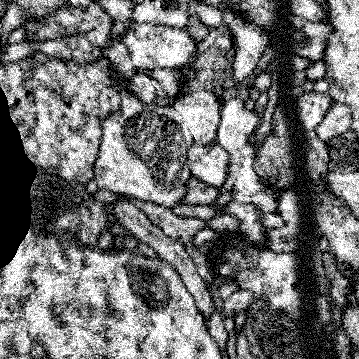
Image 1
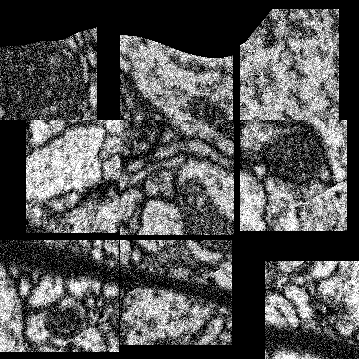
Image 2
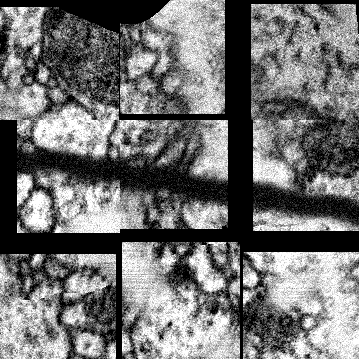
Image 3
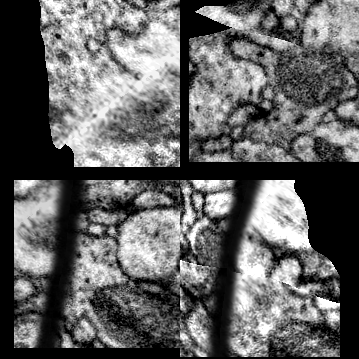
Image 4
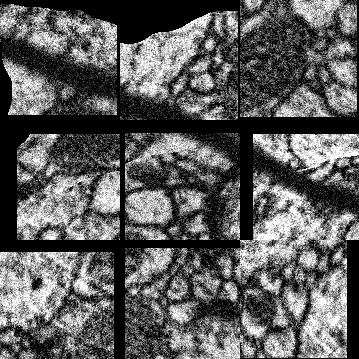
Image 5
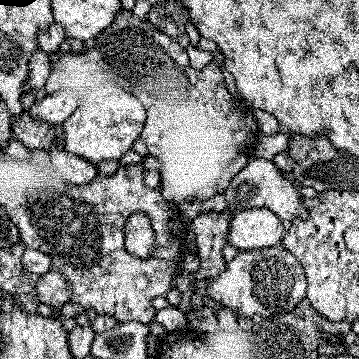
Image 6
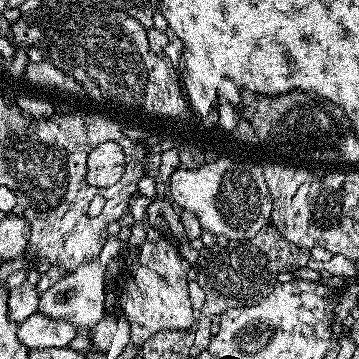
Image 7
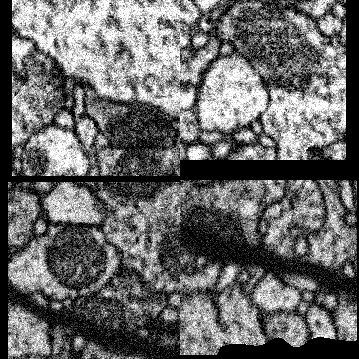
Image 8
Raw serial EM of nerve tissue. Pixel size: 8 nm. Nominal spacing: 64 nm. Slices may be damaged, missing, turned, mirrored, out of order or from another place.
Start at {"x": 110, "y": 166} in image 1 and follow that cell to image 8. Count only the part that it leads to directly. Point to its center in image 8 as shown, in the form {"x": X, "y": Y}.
{"x": 53, "y": 151}

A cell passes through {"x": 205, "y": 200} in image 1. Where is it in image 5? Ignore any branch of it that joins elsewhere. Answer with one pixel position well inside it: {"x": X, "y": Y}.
{"x": 174, "y": 178}

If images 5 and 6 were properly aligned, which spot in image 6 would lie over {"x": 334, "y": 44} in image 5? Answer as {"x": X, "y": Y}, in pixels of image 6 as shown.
{"x": 62, "y": 56}

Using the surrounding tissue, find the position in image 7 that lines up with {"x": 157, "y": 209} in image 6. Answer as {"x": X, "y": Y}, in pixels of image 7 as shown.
{"x": 127, "y": 140}

